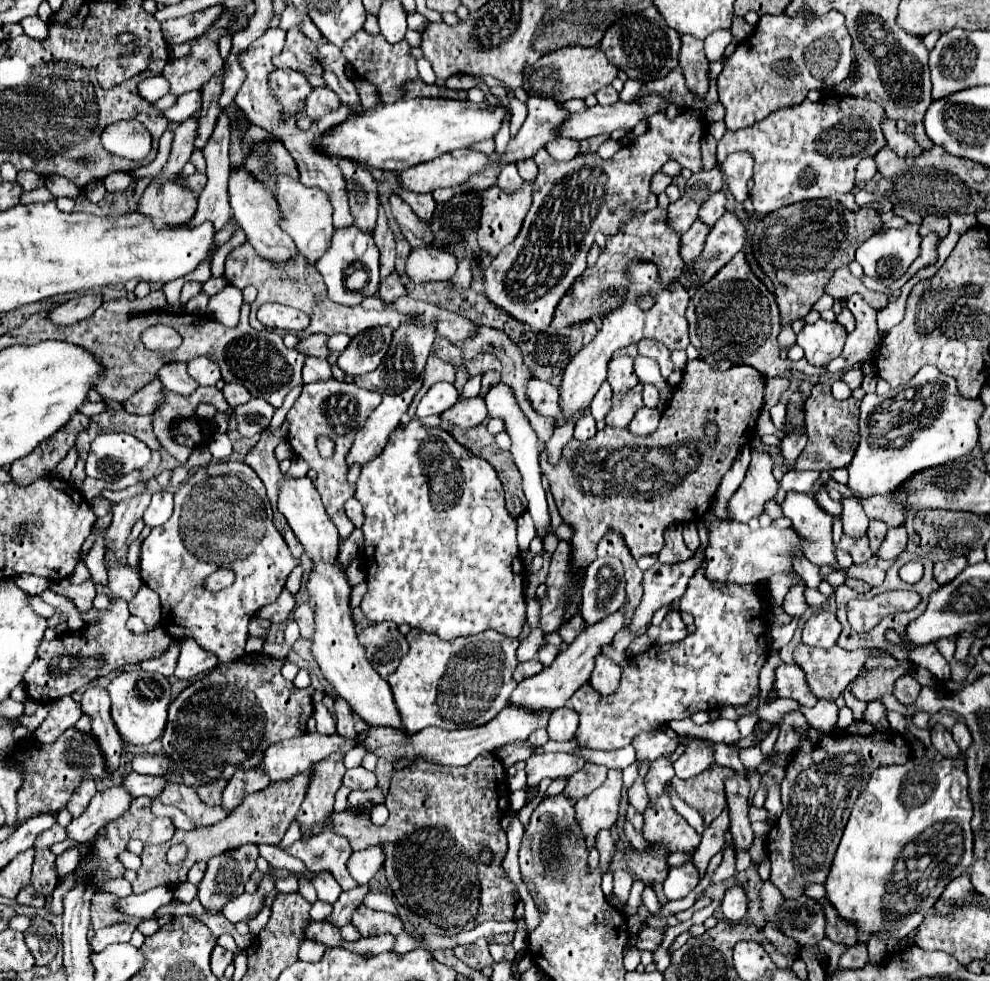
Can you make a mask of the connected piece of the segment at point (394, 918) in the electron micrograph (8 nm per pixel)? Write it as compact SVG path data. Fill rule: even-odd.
M359 905L355 909L355 915L353 915L351 923L359 929L361 937L391 933L391 935L409 935L415 943L423 943L423 935L405 931L403 921L401 921L399 915L385 913L385 911L373 911L373 909L367 909L365 905Z

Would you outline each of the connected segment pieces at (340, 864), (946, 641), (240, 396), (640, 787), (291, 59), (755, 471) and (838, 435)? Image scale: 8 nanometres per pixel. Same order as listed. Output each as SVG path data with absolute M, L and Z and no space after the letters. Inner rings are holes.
M327 825L323 833L315 835L315 839L307 843L295 841L287 849L287 853L299 857L309 871L329 871L343 891L351 891L357 887L357 881L347 871L347 861L353 853L349 839L337 835L331 825Z
M941 638L936 642L936 647L948 662L954 658L956 649L954 640L949 638Z
M225 383L223 395L225 395L225 399L227 399L227 403L231 407L241 405L241 403L247 403L251 399L251 395L247 393L247 389L243 385L235 385L235 383Z
M641 761L639 763L639 779L631 786L627 792L628 802L639 813L643 814L649 801L649 796L644 785L644 777L647 774L649 763Z
M297 27L289 29L286 38L287 43L281 55L276 55L272 59L275 67L289 67L301 73L321 75L321 65L317 61L317 43L307 39Z
M755 453L751 457L749 471L741 487L727 501L727 511L731 519L749 523L753 517L759 517L765 511L765 503L775 499L779 483L771 473L773 461L769 455Z
M817 383L807 399L807 447L803 455L799 455L799 463L791 467L793 471L833 471L839 467L849 467L857 441L859 441L859 401L849 397L845 401L837 401L831 395L831 387L827 383Z

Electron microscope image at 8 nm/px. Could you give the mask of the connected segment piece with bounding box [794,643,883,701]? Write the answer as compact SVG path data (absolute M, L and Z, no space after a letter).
M800 643L794 652L795 662L807 673L807 683L809 683L811 691L819 699L827 699L827 701L835 701L839 695L843 695L845 687L859 675L867 657L883 657L883 651L867 651L867 649L847 651L839 645L833 645L830 649L822 649Z

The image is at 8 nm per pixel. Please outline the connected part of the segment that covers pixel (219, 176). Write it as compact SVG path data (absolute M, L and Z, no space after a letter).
M223 109L219 113L219 119L215 123L215 131L211 135L211 139L207 141L207 147L203 147L203 155L207 159L207 185L199 195L199 207L191 219L191 225L195 223L203 223L203 221L211 221L215 225L217 231L221 231L229 217L231 217L231 207L229 207L229 199L227 199L227 191L229 191L229 175L231 175L231 167L229 167L229 139L231 139L231 131L233 131L233 123L229 117L229 111Z

